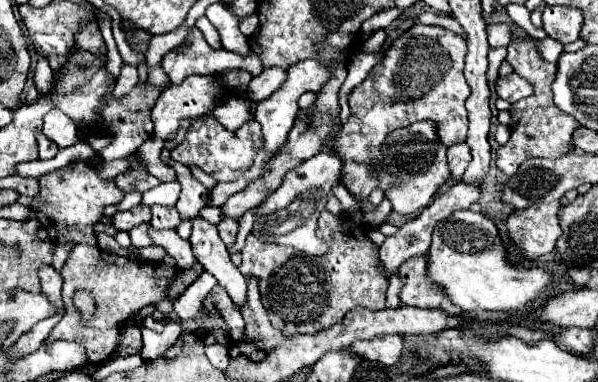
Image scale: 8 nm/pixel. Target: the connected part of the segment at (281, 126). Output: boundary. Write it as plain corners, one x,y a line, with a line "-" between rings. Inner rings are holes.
304,59
304,61
298,61
294,65
290,65
286,69
286,81
280,85
280,89
275,91
268,99
256,103
255,117
262,127
262,135
264,135
264,147
258,151
256,155
256,161
254,161
254,167
248,169
248,173
244,173
240,179
232,181
232,183
218,183
210,193
208,193
208,203
210,207
220,207
230,195
234,195
236,191
244,189
244,183
248,183
250,179
256,179
256,175
260,175
260,171
264,169
264,165
268,163
268,159
286,143
286,137
288,137
288,131
292,129
294,125
294,119
298,115
298,99
302,93
306,91
314,91
318,93
322,89
322,85
330,79
332,71
328,67
324,67
324,63
320,59

